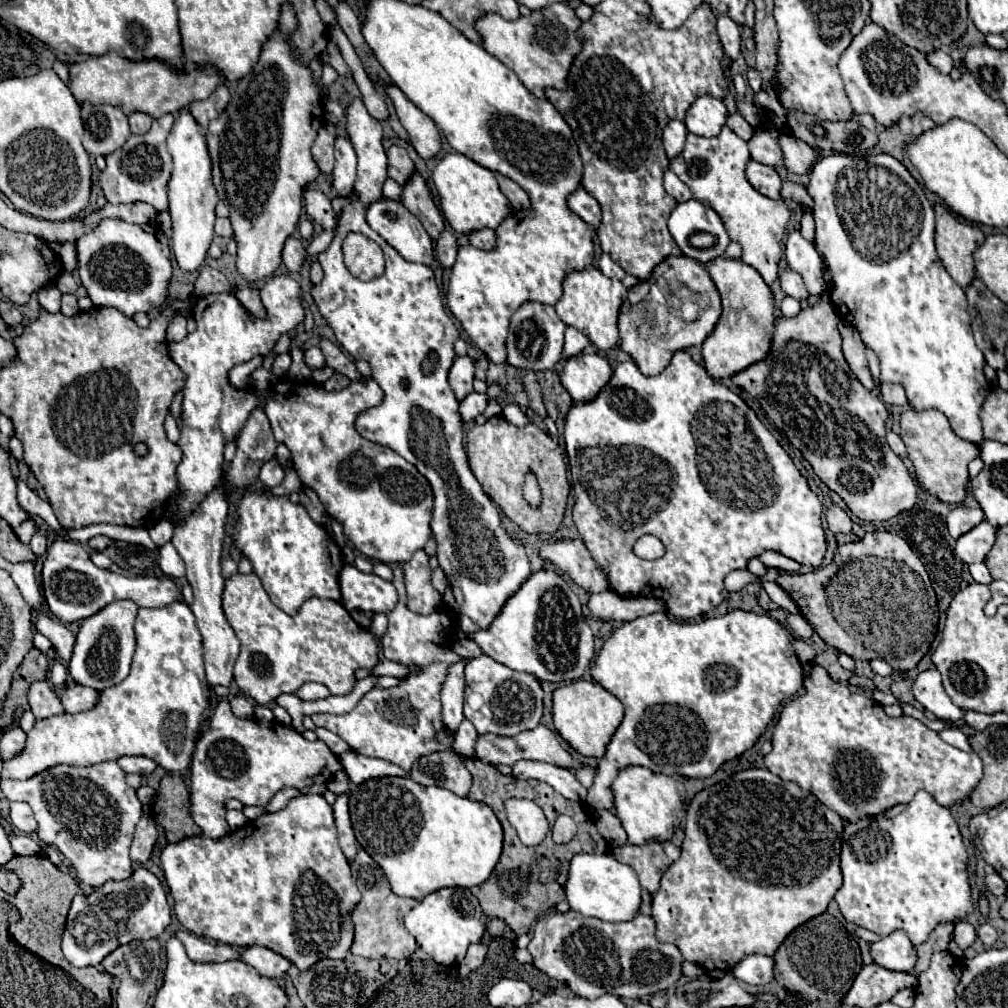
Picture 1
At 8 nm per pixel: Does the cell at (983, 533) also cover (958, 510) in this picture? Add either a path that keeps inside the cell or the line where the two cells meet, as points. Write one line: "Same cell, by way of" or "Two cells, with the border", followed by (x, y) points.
Two cells, with the border (956, 540), (984, 520)

